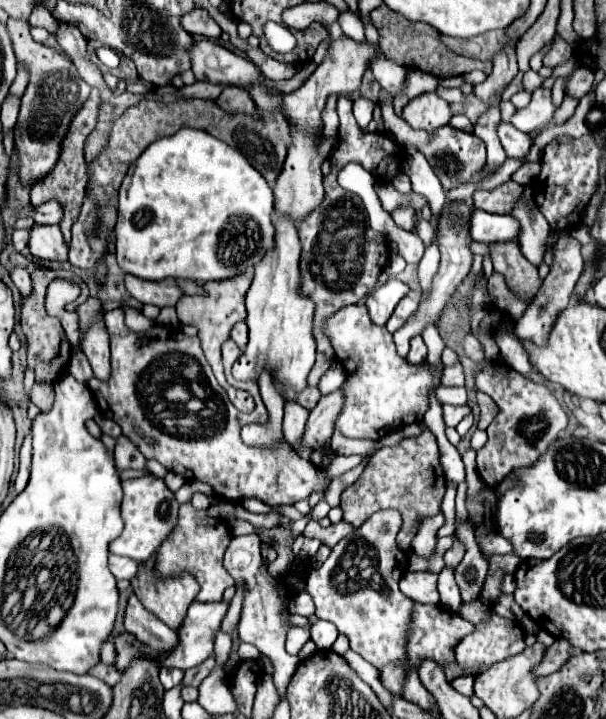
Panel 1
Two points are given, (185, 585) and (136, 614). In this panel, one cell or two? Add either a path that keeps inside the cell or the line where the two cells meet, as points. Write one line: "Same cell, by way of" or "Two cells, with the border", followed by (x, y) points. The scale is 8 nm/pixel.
Two cells, with the border (134, 594), (139, 599), (140, 604), (146, 606), (153, 615), (164, 621), (167, 627), (178, 632)

